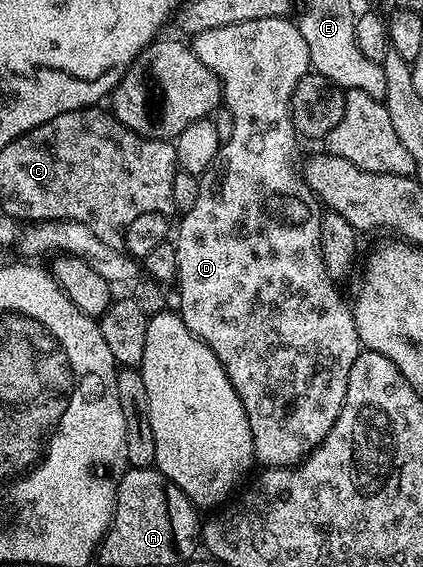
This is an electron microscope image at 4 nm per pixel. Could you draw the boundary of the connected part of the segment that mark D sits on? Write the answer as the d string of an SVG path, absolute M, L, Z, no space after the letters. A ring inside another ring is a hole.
M269 17L268 19L252 19L251 21L237 21L231 25L217 25L211 29L206 28L204 31L193 34L192 48L196 59L200 59L200 63L204 63L204 67L208 67L208 71L212 71L218 76L218 82L222 84L222 101L224 105L230 108L230 137L223 140L221 147L218 148L216 159L212 159L212 163L208 167L208 171L203 173L200 178L200 196L196 198L196 207L192 207L187 213L181 214L180 220L176 225L176 240L173 242L174 250L176 251L176 259L178 260L178 276L176 278L176 286L178 285L178 306L177 312L180 314L183 323L188 327L188 331L192 331L192 335L196 335L199 339L210 348L216 355L216 359L220 359L220 363L224 367L224 371L228 375L228 379L232 383L232 387L236 391L236 395L240 395L240 399L244 403L244 411L248 415L248 427L252 427L252 443L254 444L254 460L259 466L273 467L275 469L285 469L293 467L306 460L322 440L328 435L328 431L332 431L332 427L336 423L336 419L342 410L342 404L346 398L348 391L348 375L352 371L352 363L356 363L360 352L360 342L358 332L356 331L356 323L354 322L354 310L344 298L338 294L339 286L328 275L328 271L324 267L324 259L320 251L320 223L322 222L323 206L315 197L312 190L308 188L305 180L293 169L294 165L294 132L296 126L290 115L290 100L296 91L296 83L300 83L300 79L305 73L311 72L310 56L308 55L308 43L304 43L304 35L300 35L297 24L293 20L285 17Z

